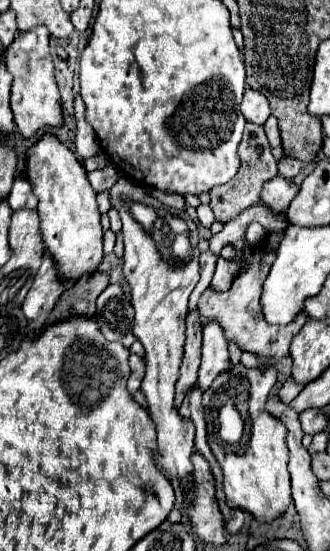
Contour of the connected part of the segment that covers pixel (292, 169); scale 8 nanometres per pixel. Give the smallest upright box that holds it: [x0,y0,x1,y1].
[278,156,300,178]

